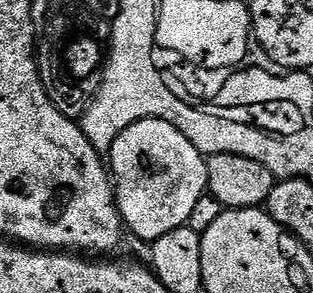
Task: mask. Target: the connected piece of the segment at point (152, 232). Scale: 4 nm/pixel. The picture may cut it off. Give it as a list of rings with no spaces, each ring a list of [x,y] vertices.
[[[156,117],[135,121],[117,135],[109,150],[109,172],[123,224],[144,243],[184,228],[197,199],[207,193],[207,157],[175,125]]]

